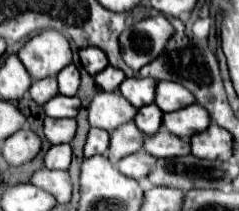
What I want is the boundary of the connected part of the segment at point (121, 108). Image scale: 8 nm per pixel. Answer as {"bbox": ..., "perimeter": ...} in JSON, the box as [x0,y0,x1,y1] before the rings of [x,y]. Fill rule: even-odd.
{"bbox":[89,93,137,131],"perimeter":[[[97,93],[89,105],[89,123],[91,127],[99,127],[105,131],[113,131],[123,123],[133,121],[137,109],[129,105],[121,93]]]}

